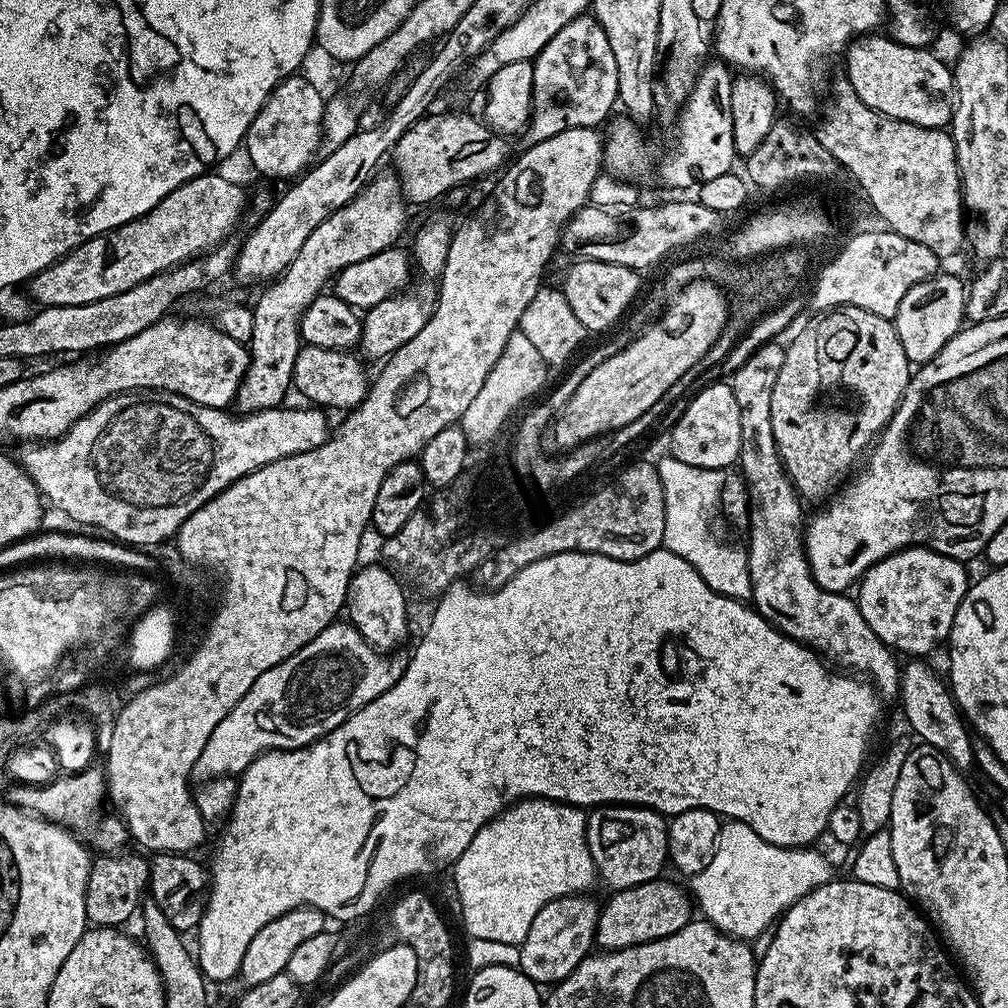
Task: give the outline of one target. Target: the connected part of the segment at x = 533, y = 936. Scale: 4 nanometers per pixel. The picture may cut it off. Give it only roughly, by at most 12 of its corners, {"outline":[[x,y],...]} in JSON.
{"outline":[[546,902],[520,949],[537,986],[565,980],[593,951],[601,905]]}

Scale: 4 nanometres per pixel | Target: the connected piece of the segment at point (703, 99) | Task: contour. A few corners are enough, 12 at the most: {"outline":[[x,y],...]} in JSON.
{"outline":[[705,63],[675,121],[672,188],[733,171],[734,76]]}

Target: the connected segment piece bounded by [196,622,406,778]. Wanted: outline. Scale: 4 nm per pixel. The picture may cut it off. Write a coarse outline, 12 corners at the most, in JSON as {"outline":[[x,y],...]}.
{"outline":[[351,623],[266,670],[196,768],[321,740],[404,672]]}

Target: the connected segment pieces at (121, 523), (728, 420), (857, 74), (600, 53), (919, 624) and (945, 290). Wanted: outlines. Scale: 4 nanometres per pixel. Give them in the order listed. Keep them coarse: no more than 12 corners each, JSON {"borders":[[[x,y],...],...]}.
{"borders":[[[123,392],[25,447],[36,489],[129,546],[328,440],[319,407]],[[731,383],[704,388],[672,428],[671,455],[728,470],[742,426]],[[855,37],[845,75],[892,120],[947,127],[955,75],[927,47]],[[595,16],[562,26],[532,65],[528,146],[599,129],[620,99]],[[904,548],[858,581],[870,630],[924,658],[947,641],[970,579]],[[941,270],[894,317],[909,365],[965,327],[965,281]]]}

